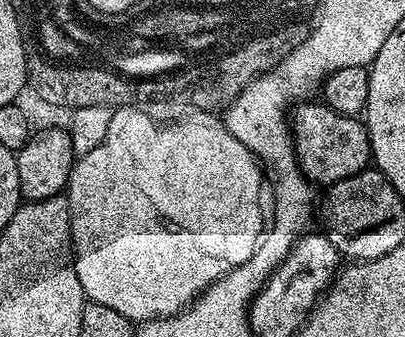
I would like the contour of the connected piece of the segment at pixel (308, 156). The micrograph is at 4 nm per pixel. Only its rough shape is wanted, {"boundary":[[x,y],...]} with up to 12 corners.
{"boundary":[[323,103],[290,117],[300,169],[327,187],[369,168],[359,116]]}

